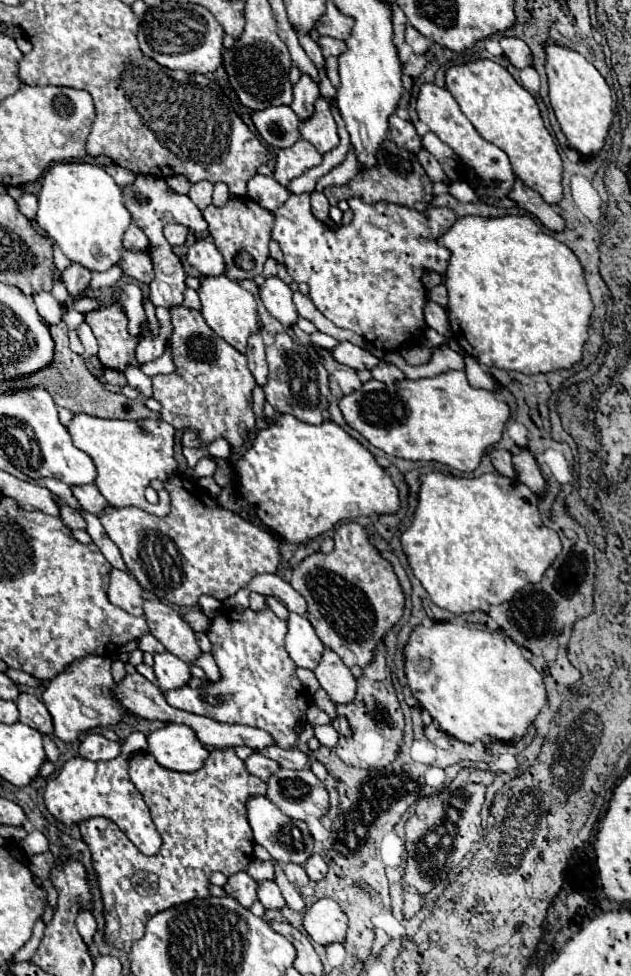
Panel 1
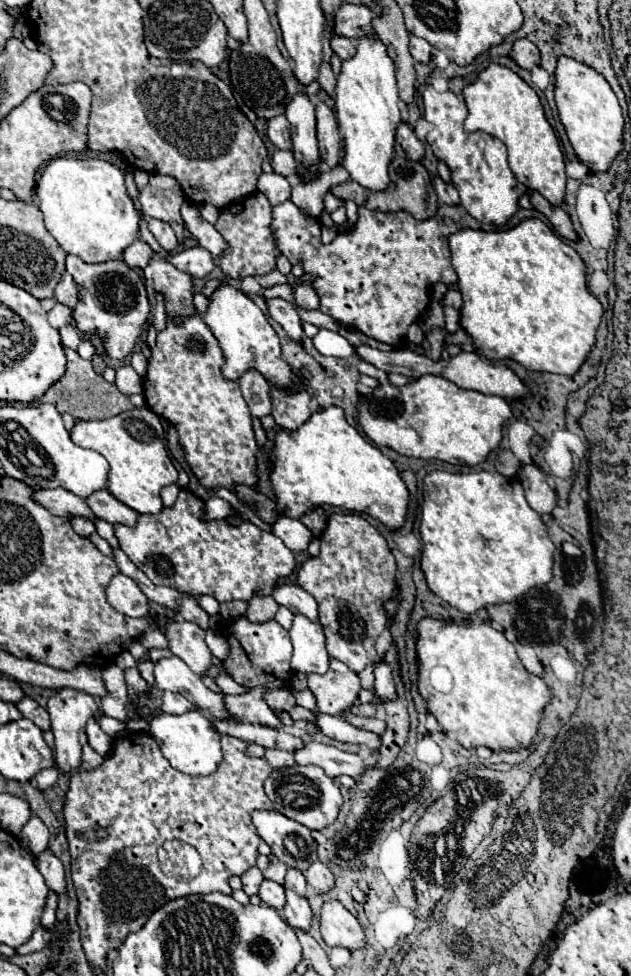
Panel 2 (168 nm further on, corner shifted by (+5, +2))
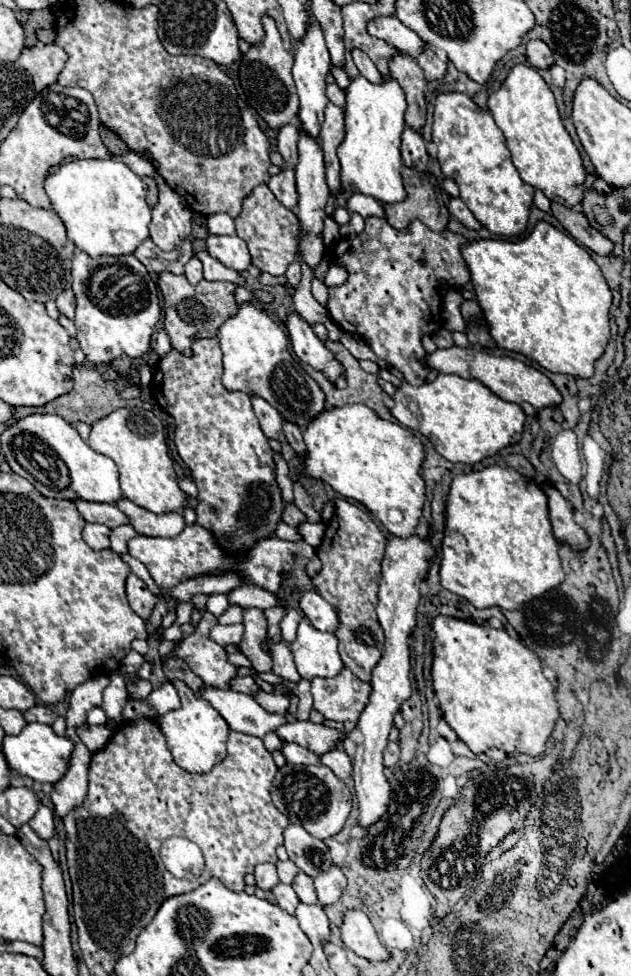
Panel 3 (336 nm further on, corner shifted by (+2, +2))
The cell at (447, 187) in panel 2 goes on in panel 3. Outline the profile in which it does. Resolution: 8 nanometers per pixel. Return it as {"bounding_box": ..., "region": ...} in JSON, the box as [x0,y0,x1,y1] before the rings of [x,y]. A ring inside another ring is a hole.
{"bounding_box":[449,198,483,230],"region":[[[451,198],[451,202],[449,202],[449,212],[451,212],[451,216],[455,216],[463,226],[467,226],[467,228],[471,228],[471,230],[483,228],[481,222],[475,220],[473,212],[465,206],[465,202],[463,202],[461,198]]]}

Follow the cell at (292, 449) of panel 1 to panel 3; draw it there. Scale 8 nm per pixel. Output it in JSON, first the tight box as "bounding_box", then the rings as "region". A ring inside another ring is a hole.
{"bounding_box":[303,404,425,538],"region":[[[349,404],[343,408],[325,410],[309,428],[303,430],[303,440],[307,444],[305,452],[305,472],[307,476],[321,478],[331,484],[341,496],[355,498],[395,536],[409,538],[415,534],[415,526],[425,504],[425,480],[421,476],[421,464],[425,460],[423,442],[409,430],[395,422],[379,418],[365,404]]]}

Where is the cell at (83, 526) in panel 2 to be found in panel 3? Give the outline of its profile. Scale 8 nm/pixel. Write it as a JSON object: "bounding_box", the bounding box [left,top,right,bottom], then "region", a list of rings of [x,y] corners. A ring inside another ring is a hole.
{"bounding_box":[83,524,111,550],"region":[[[87,524],[83,530],[83,538],[93,550],[107,550],[109,548],[109,534],[111,534],[111,530],[103,524]]]}

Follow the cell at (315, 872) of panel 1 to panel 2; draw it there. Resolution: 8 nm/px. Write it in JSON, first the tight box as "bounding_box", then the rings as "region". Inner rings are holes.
{"bounding_box":[304,862,334,892],"region":[[[314,862],[310,864],[310,868],[304,872],[306,876],[306,882],[316,890],[316,892],[326,892],[334,886],[334,874],[328,870],[326,864],[322,862]]]}

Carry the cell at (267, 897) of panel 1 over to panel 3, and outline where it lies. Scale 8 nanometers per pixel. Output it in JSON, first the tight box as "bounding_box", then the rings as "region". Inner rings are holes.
{"bounding_box":[273,884,299,914],"region":[[[277,884],[277,886],[273,888],[273,894],[275,894],[275,898],[277,898],[277,904],[279,904],[285,912],[289,912],[289,914],[295,912],[295,908],[297,908],[297,904],[299,904],[299,898],[297,898],[297,894],[295,894],[295,890],[293,890],[291,886],[287,886],[287,884]]]}

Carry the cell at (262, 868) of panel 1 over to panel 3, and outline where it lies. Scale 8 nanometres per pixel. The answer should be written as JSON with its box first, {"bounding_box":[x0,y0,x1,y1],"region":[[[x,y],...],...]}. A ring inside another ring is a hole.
{"bounding_box":[277,860,299,884],"region":[[[287,860],[287,862],[277,862],[277,870],[279,870],[279,878],[283,884],[291,884],[293,878],[297,876],[299,868],[295,866],[295,862]]]}

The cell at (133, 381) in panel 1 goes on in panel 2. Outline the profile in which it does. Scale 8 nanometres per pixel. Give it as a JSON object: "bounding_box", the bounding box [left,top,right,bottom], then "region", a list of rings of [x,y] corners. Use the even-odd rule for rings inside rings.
{"bounding_box":[66,256,150,360],"region":[[[66,256],[66,270],[74,276],[80,288],[78,306],[74,308],[78,330],[86,334],[106,336],[106,354],[114,360],[124,360],[134,350],[150,316],[150,304],[142,276],[128,268],[122,260],[106,264],[86,264],[78,256]]]}

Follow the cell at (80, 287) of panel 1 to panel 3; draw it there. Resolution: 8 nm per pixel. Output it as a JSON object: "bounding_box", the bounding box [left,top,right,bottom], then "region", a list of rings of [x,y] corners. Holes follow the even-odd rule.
{"bounding_box":[57,290,75,318],"region":[[[65,290],[57,296],[57,308],[63,316],[67,318],[73,318],[75,316],[75,296],[73,296],[73,290]]]}

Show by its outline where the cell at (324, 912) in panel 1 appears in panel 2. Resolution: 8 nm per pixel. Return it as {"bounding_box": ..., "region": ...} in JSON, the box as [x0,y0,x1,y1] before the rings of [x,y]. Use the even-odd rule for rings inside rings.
{"bounding_box":[320,902,364,948],"region":[[[324,902],[320,910],[320,932],[328,946],[360,948],[364,946],[364,932],[358,920],[338,902]]]}

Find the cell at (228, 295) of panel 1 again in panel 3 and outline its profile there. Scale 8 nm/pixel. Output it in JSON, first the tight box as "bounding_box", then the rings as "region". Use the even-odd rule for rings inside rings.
{"bounding_box":[219,302,325,428],"region":[[[249,302],[241,304],[237,316],[231,316],[219,328],[219,342],[225,366],[223,386],[229,392],[245,392],[267,400],[283,420],[297,424],[299,428],[307,428],[325,410],[325,394],[299,362],[295,366],[287,348],[285,332],[265,310],[251,306]]]}

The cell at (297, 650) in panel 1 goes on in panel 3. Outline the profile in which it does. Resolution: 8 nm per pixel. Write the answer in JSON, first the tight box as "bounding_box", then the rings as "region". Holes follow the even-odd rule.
{"bounding_box":[289,618,343,678],"region":[[[303,618],[297,630],[297,640],[289,646],[301,678],[337,676],[343,670],[337,644],[335,634],[321,632],[309,622],[309,618]]]}

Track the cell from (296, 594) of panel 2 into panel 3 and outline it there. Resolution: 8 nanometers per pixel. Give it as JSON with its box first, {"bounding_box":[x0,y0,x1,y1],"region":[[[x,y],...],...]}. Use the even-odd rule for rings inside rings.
{"bounding_box":[299,592,339,632],"region":[[[305,592],[301,596],[299,606],[317,630],[335,632],[339,628],[339,618],[335,608],[329,602],[325,602],[317,592]]]}

